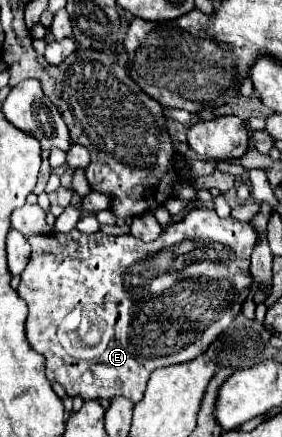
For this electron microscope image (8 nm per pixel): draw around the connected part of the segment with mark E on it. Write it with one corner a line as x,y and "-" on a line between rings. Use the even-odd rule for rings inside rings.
190,209
182,221
168,225
164,229
162,237
158,241
152,241
152,243
144,243
144,241
140,241
140,239
136,239
132,235
118,235
118,237
104,235
102,231
98,231
94,235
84,235
84,233
76,231
76,229
72,229
70,233
52,233
52,235
46,235
46,237
34,235
28,241
32,245
32,255
30,255
30,261
28,261
26,269
20,275
22,281
18,285
18,295
28,303
26,339
28,339
30,347
36,353
44,355
44,359
46,359
46,377
50,381
58,381
66,389
66,393
70,397
82,395
88,401
88,399
98,399
98,397
112,399
114,395
124,395
130,401
138,403
142,399
142,395
144,395
148,377
150,377
150,373
154,369
176,365
176,363
186,363
186,361
196,359
232,323
232,315
236,317
240,313
242,303
246,301
246,297
250,293
250,287
252,287
252,279
250,279
250,255
252,255
252,249
260,241
260,233
250,223
242,223
242,221
232,219
232,217
220,219
216,215
216,211
210,211
210,209
-
174,233
184,233
184,259
182,259
182,255
176,257
178,253
182,253
182,251
176,251
176,249
182,249
182,247
176,247
174,239
170,239
170,237
174,237
-
214,245
222,245
222,249
214,251
212,249

